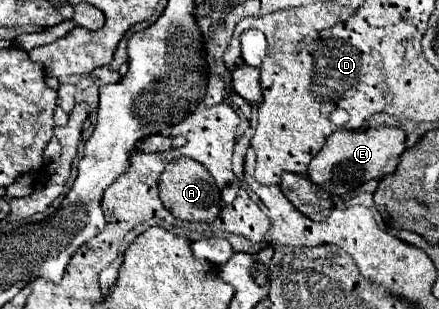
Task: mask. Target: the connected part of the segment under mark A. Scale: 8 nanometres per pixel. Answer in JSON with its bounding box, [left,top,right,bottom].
[160,158,222,224]

